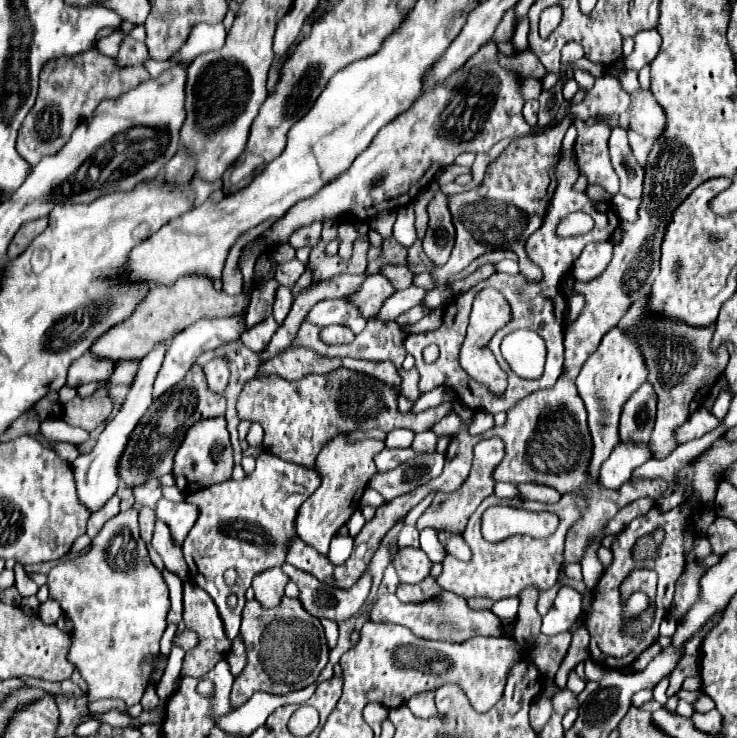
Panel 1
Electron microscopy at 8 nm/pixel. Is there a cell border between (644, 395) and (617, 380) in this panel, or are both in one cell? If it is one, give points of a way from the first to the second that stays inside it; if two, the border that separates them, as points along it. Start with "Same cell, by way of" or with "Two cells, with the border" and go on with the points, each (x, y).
Two cells, with the border (620, 440), (618, 425), (622, 407), (630, 398), (630, 395), (640, 385), (647, 382)

